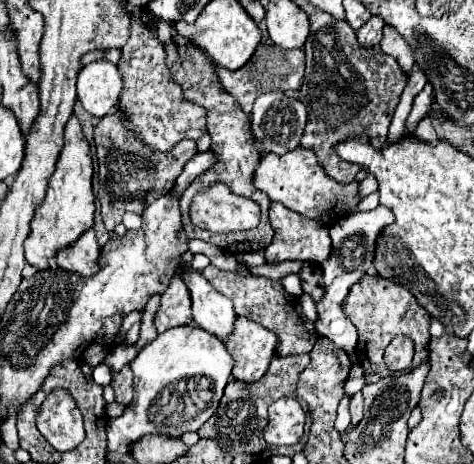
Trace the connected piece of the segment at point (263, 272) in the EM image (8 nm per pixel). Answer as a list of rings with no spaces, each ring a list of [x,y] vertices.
[[[288,260],[288,262],[276,262],[276,264],[265,264],[258,266],[258,268],[252,268],[246,263],[239,262],[246,266],[253,275],[264,276],[264,278],[270,278],[270,280],[282,280],[284,276],[288,276],[290,272],[292,274],[298,274],[302,270],[302,262],[300,260]]]

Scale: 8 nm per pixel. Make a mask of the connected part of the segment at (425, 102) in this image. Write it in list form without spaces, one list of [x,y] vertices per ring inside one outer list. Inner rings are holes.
[[[428,82],[428,84],[422,88],[422,92],[414,98],[412,112],[410,112],[405,124],[406,135],[414,132],[416,124],[418,124],[418,122],[428,114],[432,102],[434,102],[434,94],[432,94],[432,86],[430,86],[430,82]]]

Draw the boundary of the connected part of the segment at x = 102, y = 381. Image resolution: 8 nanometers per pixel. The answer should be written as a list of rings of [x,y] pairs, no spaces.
[[[98,364],[94,370],[94,382],[100,384],[100,386],[108,386],[110,380],[112,380],[112,374],[110,374],[110,368],[106,368],[106,364]]]

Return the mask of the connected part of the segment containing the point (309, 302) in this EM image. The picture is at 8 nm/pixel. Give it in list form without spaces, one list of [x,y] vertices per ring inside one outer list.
[[[302,294],[302,298],[300,298],[300,308],[302,308],[302,312],[306,314],[306,318],[310,320],[310,322],[316,322],[318,320],[318,312],[316,312],[316,304],[314,304],[314,300],[308,296],[308,294]]]

